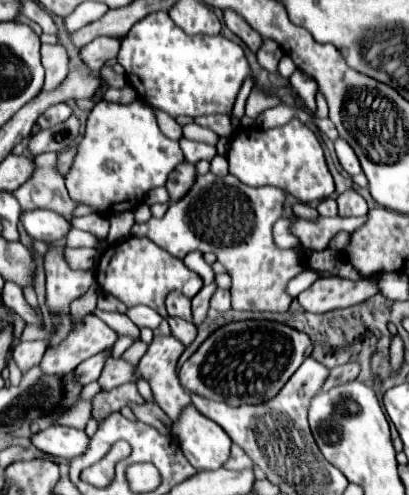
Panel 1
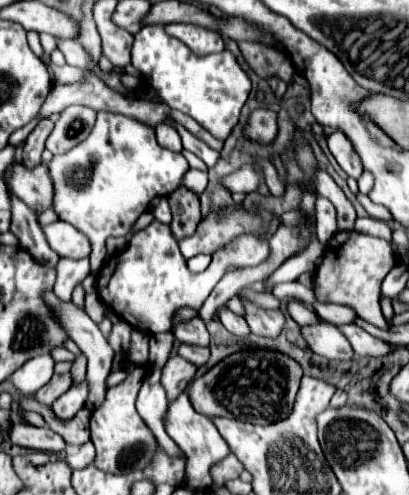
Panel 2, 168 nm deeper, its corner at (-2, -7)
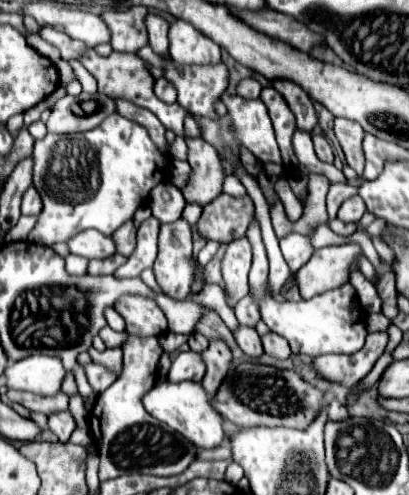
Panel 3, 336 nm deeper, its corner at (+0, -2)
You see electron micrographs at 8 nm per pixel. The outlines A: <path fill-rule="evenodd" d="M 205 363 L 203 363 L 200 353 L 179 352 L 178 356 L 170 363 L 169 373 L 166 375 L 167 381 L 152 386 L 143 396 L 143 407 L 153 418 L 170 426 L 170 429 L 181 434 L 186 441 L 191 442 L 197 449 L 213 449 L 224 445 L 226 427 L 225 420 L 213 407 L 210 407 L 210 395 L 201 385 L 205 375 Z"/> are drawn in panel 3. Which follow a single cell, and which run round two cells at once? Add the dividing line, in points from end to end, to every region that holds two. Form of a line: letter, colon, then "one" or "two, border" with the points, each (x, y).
A: two, border (167, 381), (175, 382), (190, 379), (200, 383)

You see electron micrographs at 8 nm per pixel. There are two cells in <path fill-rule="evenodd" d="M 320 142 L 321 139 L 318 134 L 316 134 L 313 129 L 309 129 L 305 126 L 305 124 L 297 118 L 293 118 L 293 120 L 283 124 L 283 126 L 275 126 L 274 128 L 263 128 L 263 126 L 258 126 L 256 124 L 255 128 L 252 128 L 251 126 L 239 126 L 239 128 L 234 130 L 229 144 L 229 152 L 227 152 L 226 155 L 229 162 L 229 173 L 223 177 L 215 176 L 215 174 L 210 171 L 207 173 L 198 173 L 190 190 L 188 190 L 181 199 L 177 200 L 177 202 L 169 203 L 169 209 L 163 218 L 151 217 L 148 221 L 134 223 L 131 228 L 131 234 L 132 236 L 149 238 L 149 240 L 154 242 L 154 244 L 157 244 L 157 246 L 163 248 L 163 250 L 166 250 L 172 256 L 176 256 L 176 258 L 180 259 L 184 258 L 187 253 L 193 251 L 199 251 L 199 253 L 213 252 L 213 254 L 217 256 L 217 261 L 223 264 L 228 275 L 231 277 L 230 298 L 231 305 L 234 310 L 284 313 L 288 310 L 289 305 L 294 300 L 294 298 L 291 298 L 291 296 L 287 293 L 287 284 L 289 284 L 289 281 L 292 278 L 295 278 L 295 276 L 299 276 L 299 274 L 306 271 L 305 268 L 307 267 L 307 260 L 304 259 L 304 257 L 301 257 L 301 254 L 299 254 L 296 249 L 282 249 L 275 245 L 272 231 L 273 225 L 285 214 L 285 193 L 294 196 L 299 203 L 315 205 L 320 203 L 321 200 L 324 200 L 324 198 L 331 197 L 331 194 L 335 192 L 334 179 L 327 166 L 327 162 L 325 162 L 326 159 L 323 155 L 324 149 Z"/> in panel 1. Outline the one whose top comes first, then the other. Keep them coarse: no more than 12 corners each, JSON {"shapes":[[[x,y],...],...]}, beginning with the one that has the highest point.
{"shapes":[[[293,118],[234,130],[228,174],[315,205],[335,192],[318,134]],[[198,173],[134,223],[180,259],[213,252],[234,310],[284,313],[307,260],[278,248],[285,190]]]}

